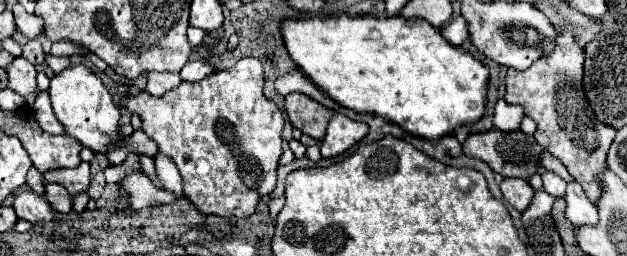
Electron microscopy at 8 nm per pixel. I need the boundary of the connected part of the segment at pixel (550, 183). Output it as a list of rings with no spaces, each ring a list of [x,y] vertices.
[[[543,170],[541,172],[541,180],[543,180],[543,188],[555,196],[555,198],[563,198],[565,196],[565,180],[561,176],[557,176],[555,172]]]

